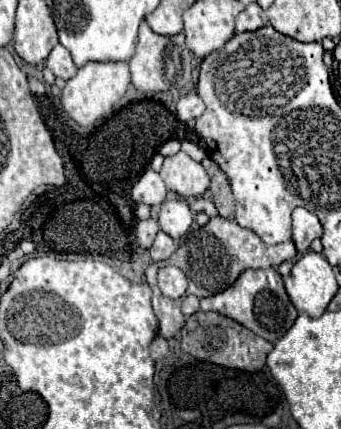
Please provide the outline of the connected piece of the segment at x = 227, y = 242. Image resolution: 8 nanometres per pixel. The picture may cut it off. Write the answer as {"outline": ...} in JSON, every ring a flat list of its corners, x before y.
{"outline":[[222,216,210,218,210,222,196,232,190,232,176,254,168,258,168,264,178,266,188,276,188,290,186,294,194,294,198,298,214,296,218,292,224,292,228,286,236,282,236,278,248,270,248,268,276,268,286,260,296,258,296,246,294,242,282,242,276,246,264,244,252,230,238,226,234,220,224,220]]}

